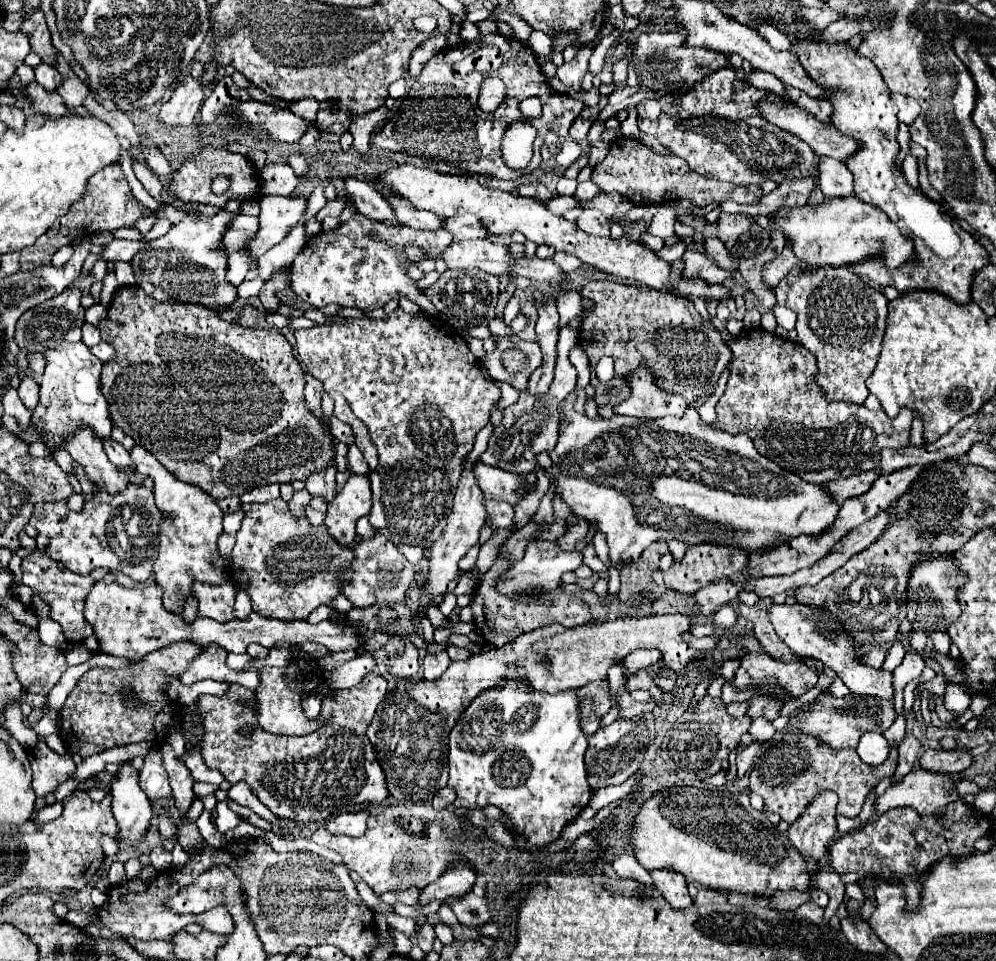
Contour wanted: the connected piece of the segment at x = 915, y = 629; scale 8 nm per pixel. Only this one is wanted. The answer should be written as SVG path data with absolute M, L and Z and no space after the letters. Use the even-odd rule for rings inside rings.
M952 553L938 555L934 559L918 561L912 567L910 581L908 581L908 621L912 623L912 631L908 637L908 643L912 651L922 653L926 649L926 643L930 639L930 633L944 631L960 617L960 605L958 605L958 591L966 583L966 575L958 573L954 567Z

